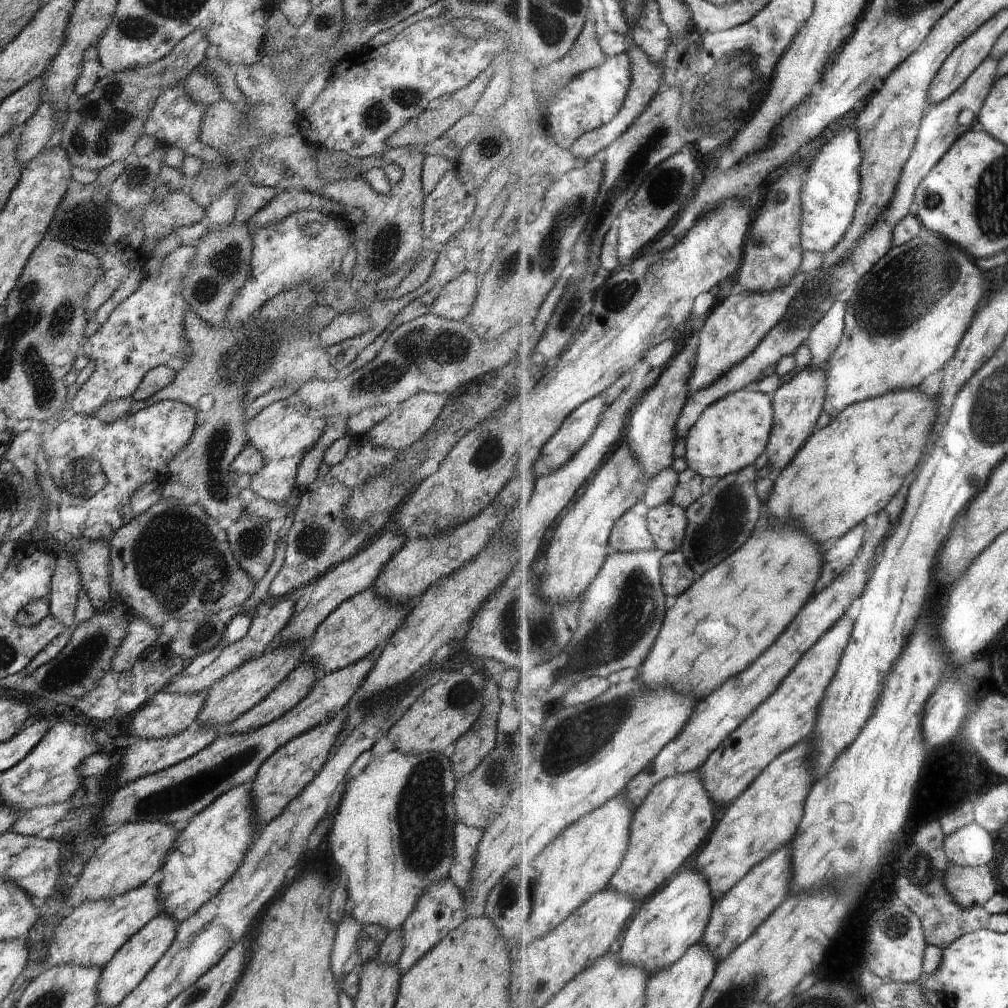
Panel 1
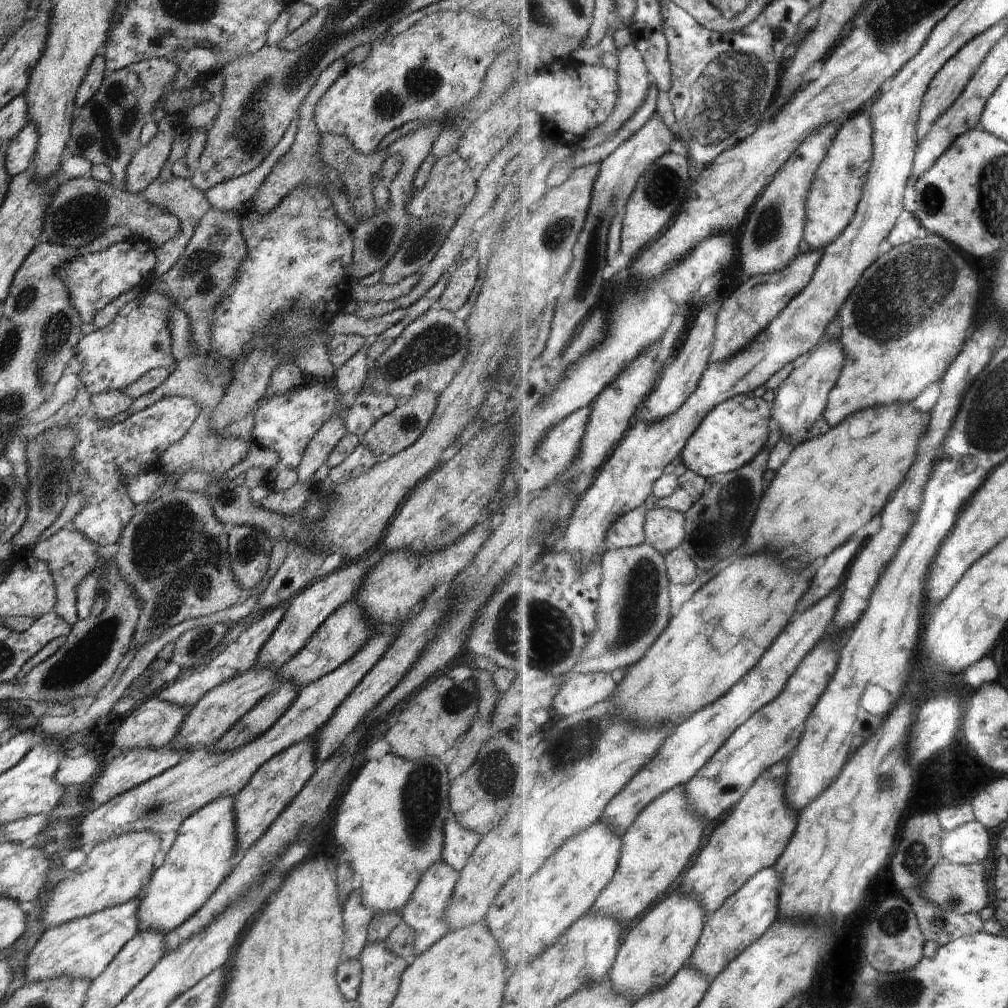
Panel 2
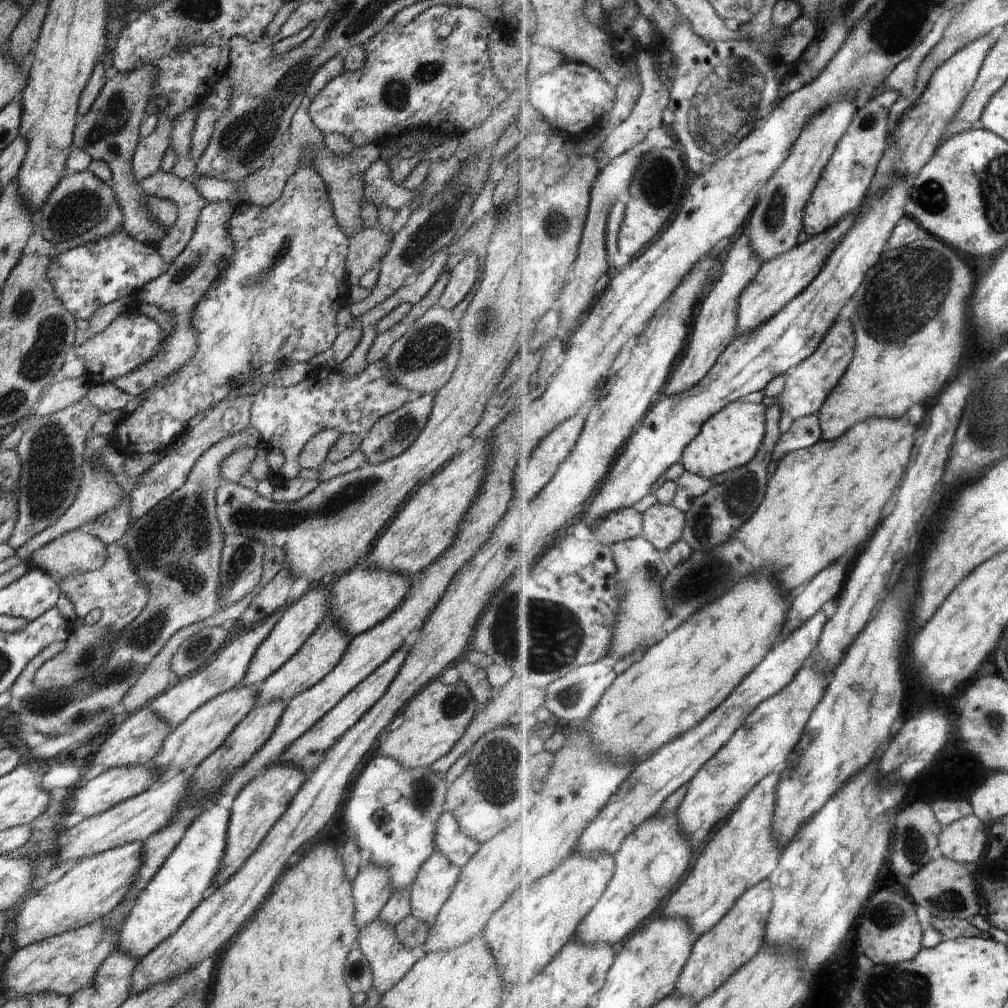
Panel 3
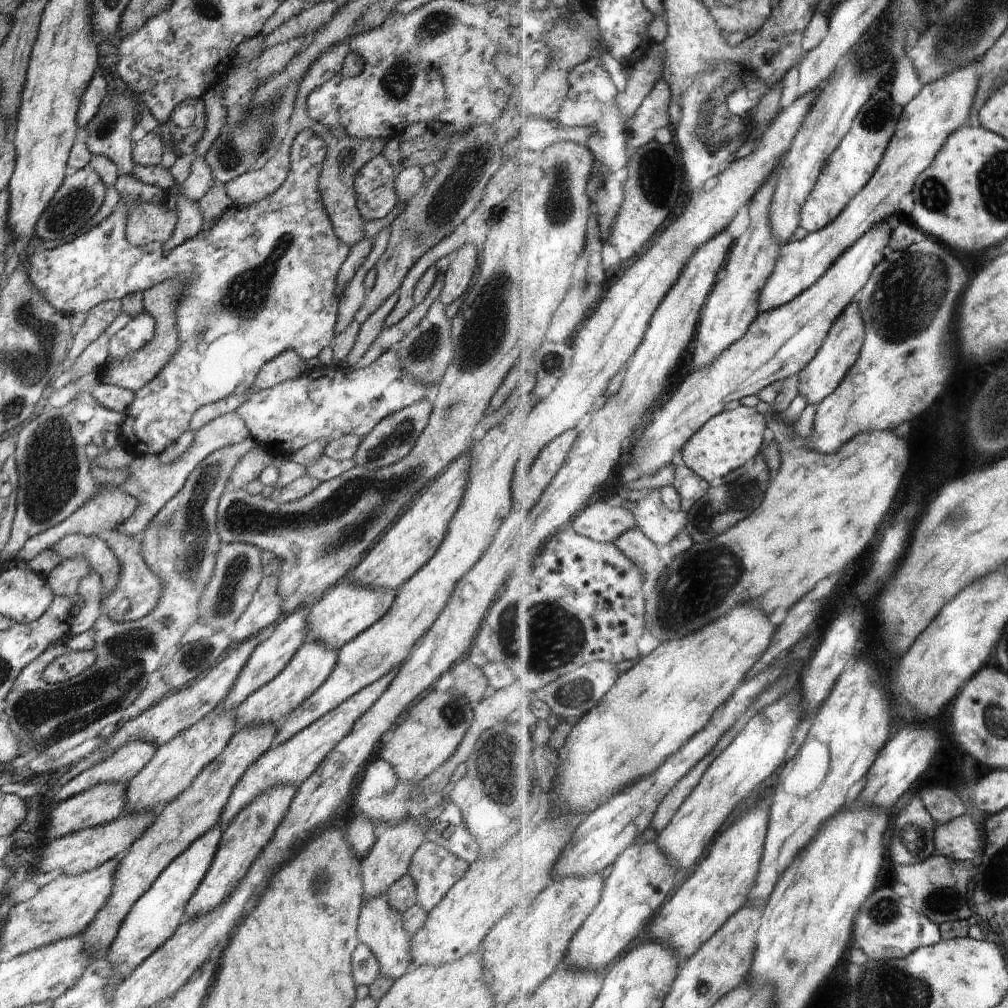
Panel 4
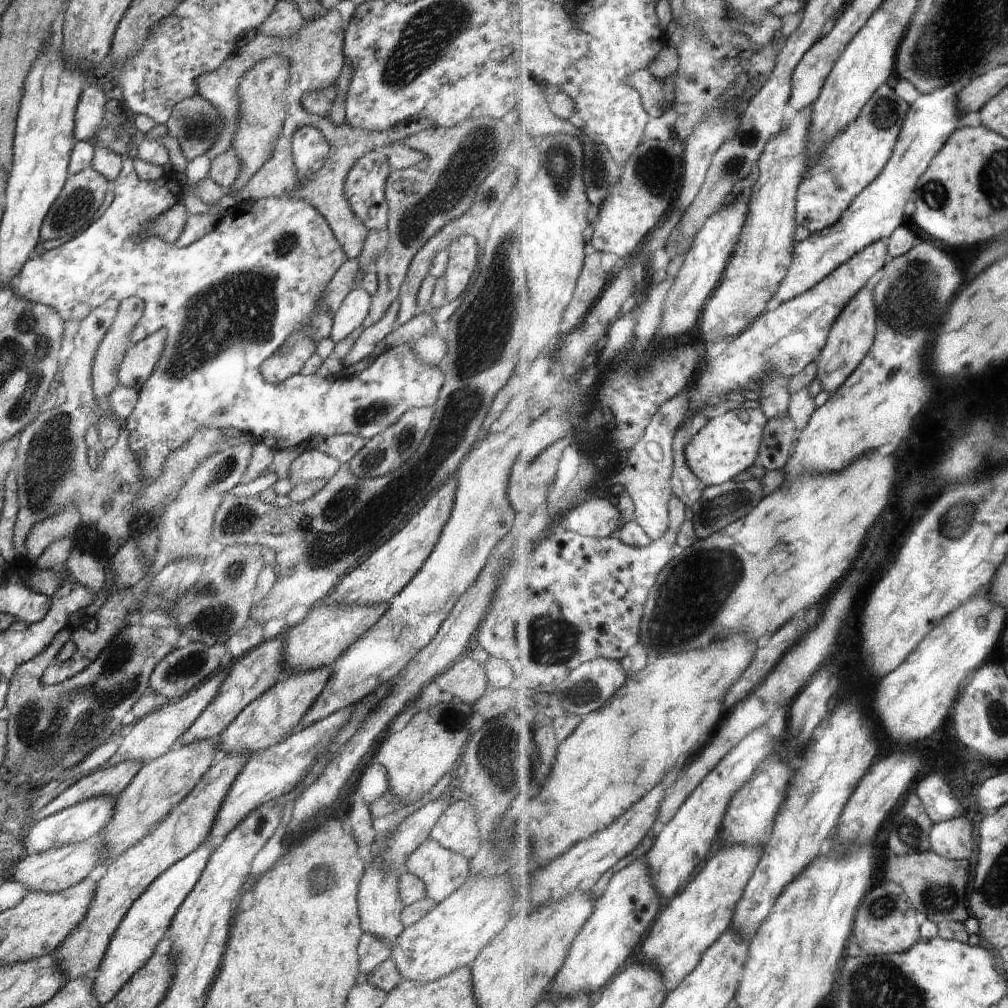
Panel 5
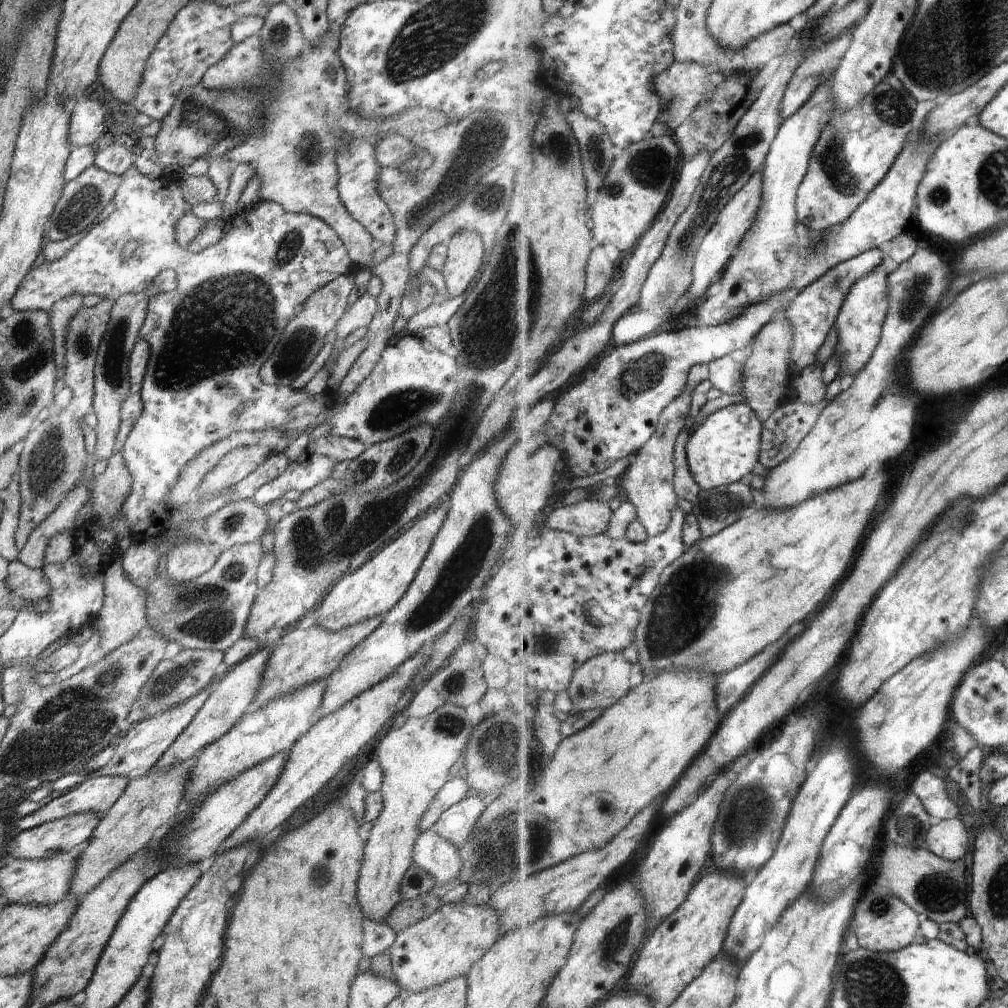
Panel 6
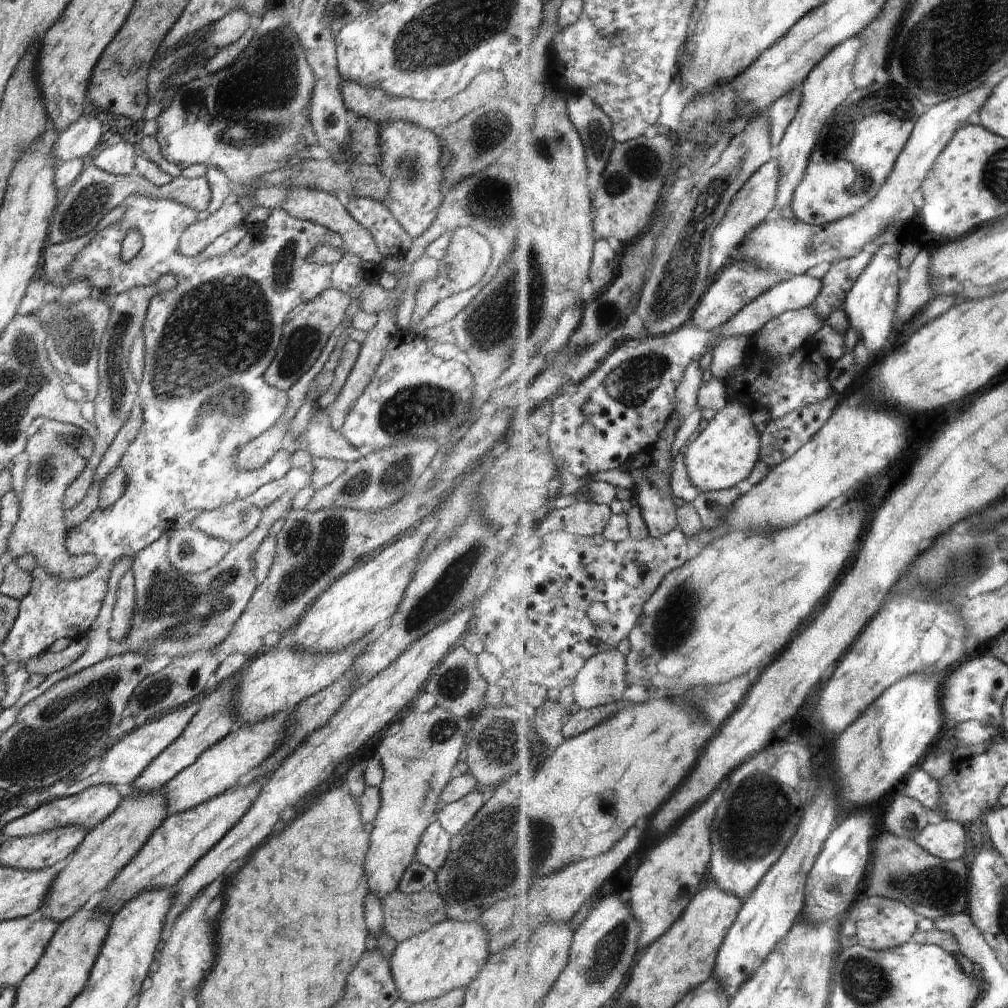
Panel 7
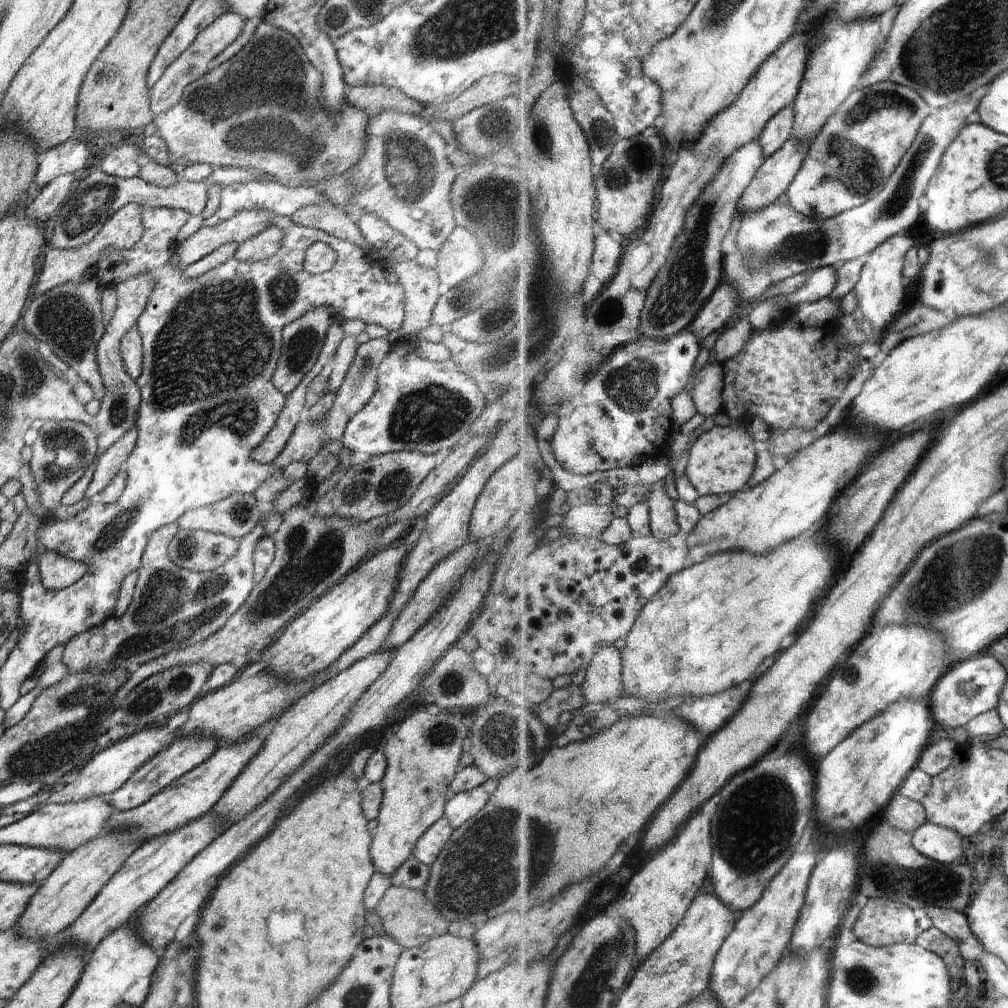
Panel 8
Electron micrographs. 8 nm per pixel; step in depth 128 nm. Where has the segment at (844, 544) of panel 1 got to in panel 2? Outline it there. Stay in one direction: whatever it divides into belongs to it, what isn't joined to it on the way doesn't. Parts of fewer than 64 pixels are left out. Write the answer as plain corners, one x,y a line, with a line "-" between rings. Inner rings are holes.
852,540
844,548
836,550
832,556
828,556
828,562
820,568
812,588
808,588
808,596
804,596
804,600
800,602
800,614
808,612
810,608
814,608
814,604
818,604
820,600
843,587
851,567
861,552
862,542

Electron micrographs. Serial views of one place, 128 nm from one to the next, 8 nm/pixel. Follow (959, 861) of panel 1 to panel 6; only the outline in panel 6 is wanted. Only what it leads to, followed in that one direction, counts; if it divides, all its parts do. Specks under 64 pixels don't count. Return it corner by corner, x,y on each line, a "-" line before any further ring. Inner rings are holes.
959,817
934,825
928,833
927,843
932,852
952,862
969,860
972,852
968,828

